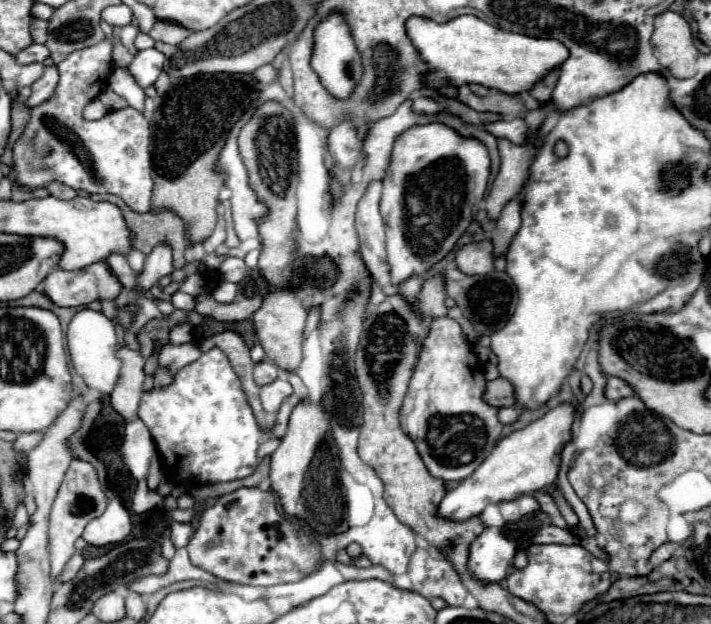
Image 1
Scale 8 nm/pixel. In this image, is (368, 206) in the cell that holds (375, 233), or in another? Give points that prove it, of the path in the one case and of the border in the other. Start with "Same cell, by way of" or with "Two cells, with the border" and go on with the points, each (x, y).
Same cell, by way of (373, 220)

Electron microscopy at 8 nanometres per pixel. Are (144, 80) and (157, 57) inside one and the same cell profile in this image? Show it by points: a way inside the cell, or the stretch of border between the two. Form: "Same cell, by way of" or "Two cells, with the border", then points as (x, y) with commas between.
Same cell, by way of (147, 62)

